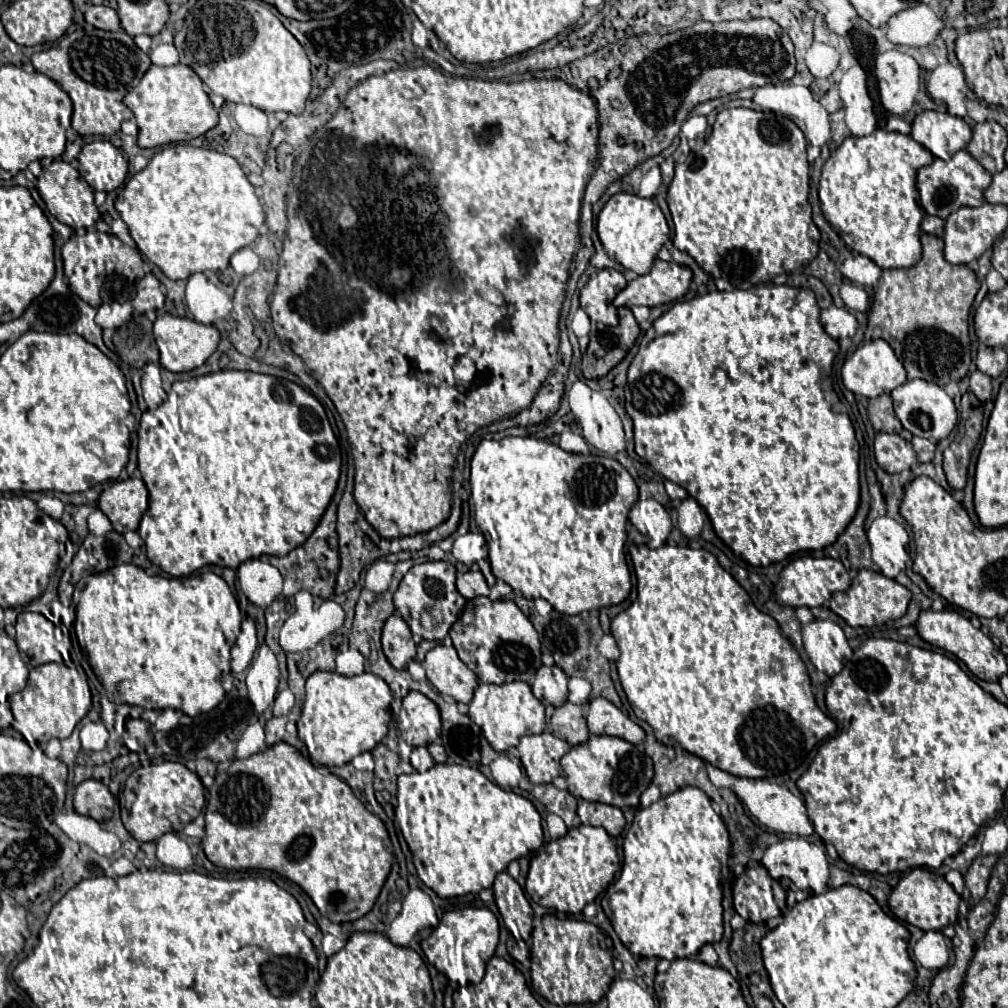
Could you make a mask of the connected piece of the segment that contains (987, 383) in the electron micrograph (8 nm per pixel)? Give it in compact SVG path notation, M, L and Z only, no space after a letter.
M974 370L970 374L970 390L978 396L980 402L986 402L992 394L992 378L980 370Z

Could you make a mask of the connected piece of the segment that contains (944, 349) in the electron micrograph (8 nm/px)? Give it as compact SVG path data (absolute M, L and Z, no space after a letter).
M922 234L922 258L916 266L906 270L884 270L874 292L872 312L868 316L868 328L874 338L884 338L896 352L898 360L908 372L908 380L922 378L926 382L936 382L946 386L948 382L958 382L968 374L970 368L970 342L968 342L968 316L974 296L980 288L976 274L960 264L948 264L944 260L944 242L938 236Z

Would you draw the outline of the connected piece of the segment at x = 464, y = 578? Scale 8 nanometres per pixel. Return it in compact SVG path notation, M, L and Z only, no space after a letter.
M472 568L466 574L460 574L456 580L456 588L468 600L476 596L488 596L488 584L478 568Z

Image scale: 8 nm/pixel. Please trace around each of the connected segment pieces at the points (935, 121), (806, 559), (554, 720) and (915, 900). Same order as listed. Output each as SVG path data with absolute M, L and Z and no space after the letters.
M936 110L920 112L912 122L910 136L926 146L936 158L948 160L956 150L964 150L972 138L972 128L956 116Z
M802 556L792 560L780 574L780 580L774 588L776 592L776 600L778 604L786 604L792 608L814 608L814 606L822 606L826 600L830 600L830 596L838 590L848 590L850 588L850 576L844 568L844 564L840 560L834 558L814 558L814 556Z
M566 702L554 708L554 714L550 718L550 728L552 728L552 734L556 734L558 738L564 738L570 746L582 744L590 736L586 728L584 708L572 702Z
M914 868L892 890L888 906L894 912L894 916L900 918L902 922L908 922L928 932L928 930L944 930L946 926L954 924L958 916L958 902L960 902L960 896L942 876L936 876L924 868Z

